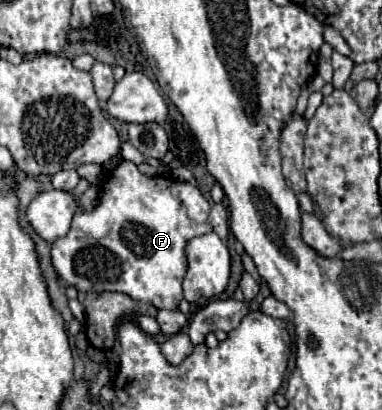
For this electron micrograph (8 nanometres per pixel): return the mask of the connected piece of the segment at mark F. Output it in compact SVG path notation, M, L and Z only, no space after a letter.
M123 160L115 170L109 172L109 176L103 180L101 184L101 192L99 192L99 198L95 202L95 208L93 210L85 210L83 206L79 206L79 210L75 212L73 216L73 222L71 222L71 230L67 236L55 240L51 244L51 262L53 262L53 268L57 272L57 278L63 286L73 286L77 288L79 292L123 292L127 296L131 296L133 300L141 300L141 302L149 302L157 308L167 308L167 310L177 310L179 306L179 300L183 298L183 290L181 290L181 282L183 282L183 276L185 276L185 270L187 270L187 258L185 258L185 246L191 238L195 236L201 236L201 234L207 234L211 232L211 226L209 226L209 210L211 210L211 204L203 198L203 194L199 192L197 186L189 184L189 182L179 182L179 180L173 180L173 178L167 178L167 176L145 176L139 172L139 168L133 164L133 162L127 162Z

